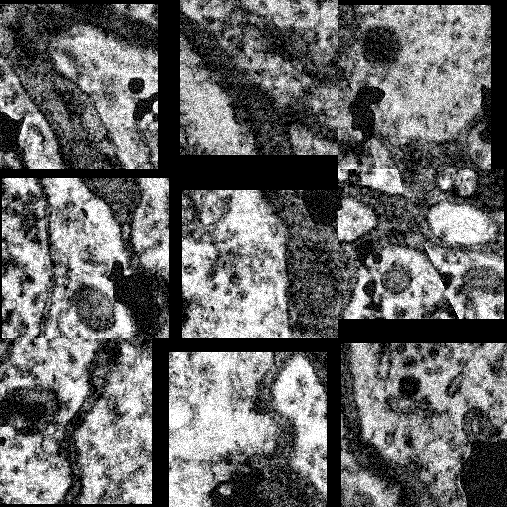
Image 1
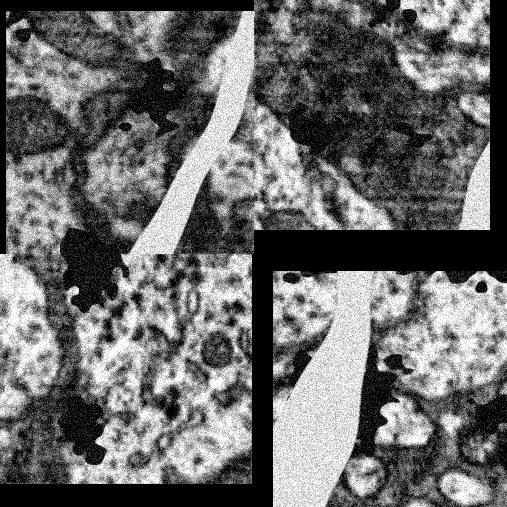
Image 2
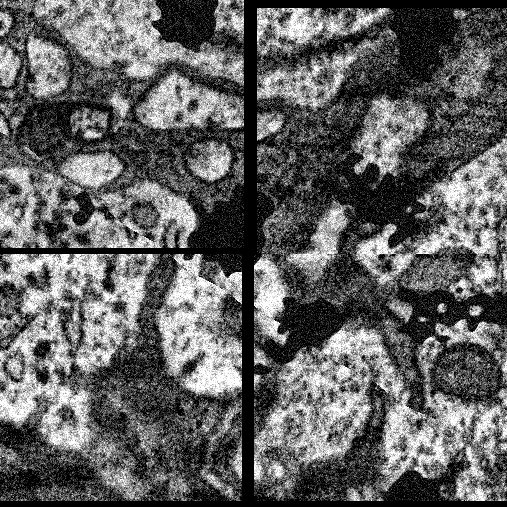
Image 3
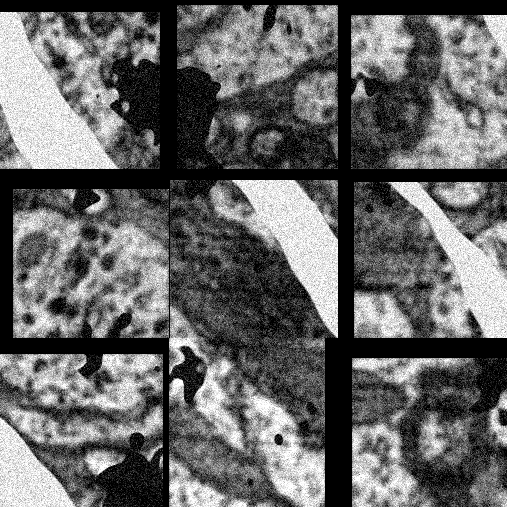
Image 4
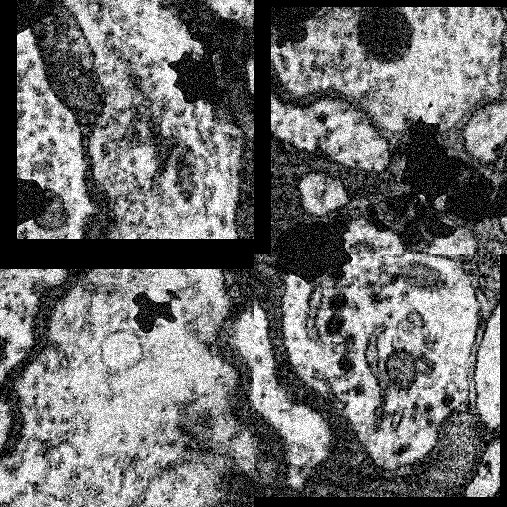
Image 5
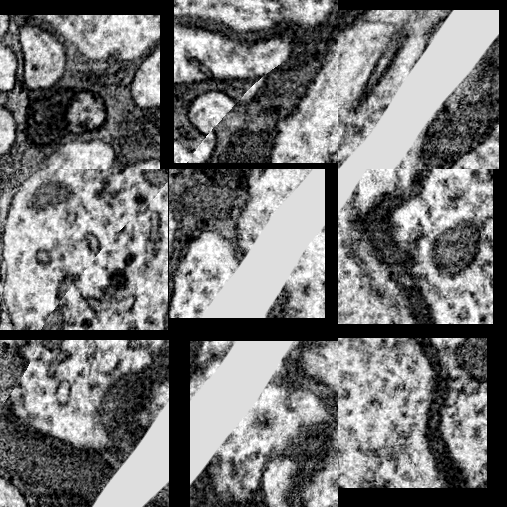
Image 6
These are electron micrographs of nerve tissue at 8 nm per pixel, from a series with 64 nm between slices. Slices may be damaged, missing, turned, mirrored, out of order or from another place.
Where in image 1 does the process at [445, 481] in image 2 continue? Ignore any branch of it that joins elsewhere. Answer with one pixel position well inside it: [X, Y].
[459, 224]

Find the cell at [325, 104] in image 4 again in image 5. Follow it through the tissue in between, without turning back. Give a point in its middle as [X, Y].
[486, 135]

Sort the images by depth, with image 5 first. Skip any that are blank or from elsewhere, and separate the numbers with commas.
5, 1, 6, 3, 2, 4

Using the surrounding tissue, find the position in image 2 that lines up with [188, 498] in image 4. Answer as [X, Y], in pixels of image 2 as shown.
[60, 79]

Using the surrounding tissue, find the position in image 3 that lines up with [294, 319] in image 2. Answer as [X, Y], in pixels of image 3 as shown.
[239, 27]

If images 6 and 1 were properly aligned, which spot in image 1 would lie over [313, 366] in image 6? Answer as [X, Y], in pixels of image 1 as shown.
[251, 435]

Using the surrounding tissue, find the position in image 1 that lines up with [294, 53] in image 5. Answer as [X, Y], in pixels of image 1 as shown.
[331, 84]

